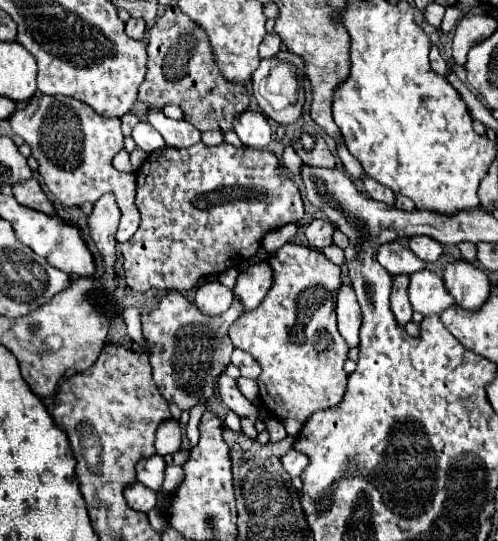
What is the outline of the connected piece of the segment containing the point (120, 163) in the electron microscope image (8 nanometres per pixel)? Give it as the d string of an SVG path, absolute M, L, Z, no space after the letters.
M122 148L116 156L114 156L112 166L114 166L118 172L128 172L128 174L134 174L134 168L132 168L132 164L130 164L130 154L128 154L124 148Z

